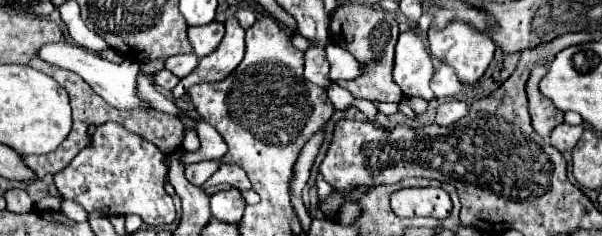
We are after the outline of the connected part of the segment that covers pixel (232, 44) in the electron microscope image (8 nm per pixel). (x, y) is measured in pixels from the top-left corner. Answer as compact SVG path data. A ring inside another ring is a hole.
M229 17L225 21L225 37L221 39L219 47L211 55L203 57L193 73L189 73L187 77L183 77L179 81L173 95L179 99L195 83L225 79L243 59L243 53L245 53L245 41L243 39L245 39L245 31L241 29L241 25L237 23L235 17Z

